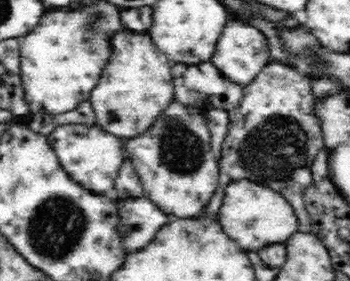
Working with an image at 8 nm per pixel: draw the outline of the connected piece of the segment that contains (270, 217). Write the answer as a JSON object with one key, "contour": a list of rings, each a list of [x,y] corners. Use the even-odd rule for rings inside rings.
{"contour":[[[249,179],[231,181],[225,186],[218,224],[228,238],[247,252],[258,251],[271,244],[285,243],[301,228],[299,214],[295,213],[294,205],[286,196]]]}

